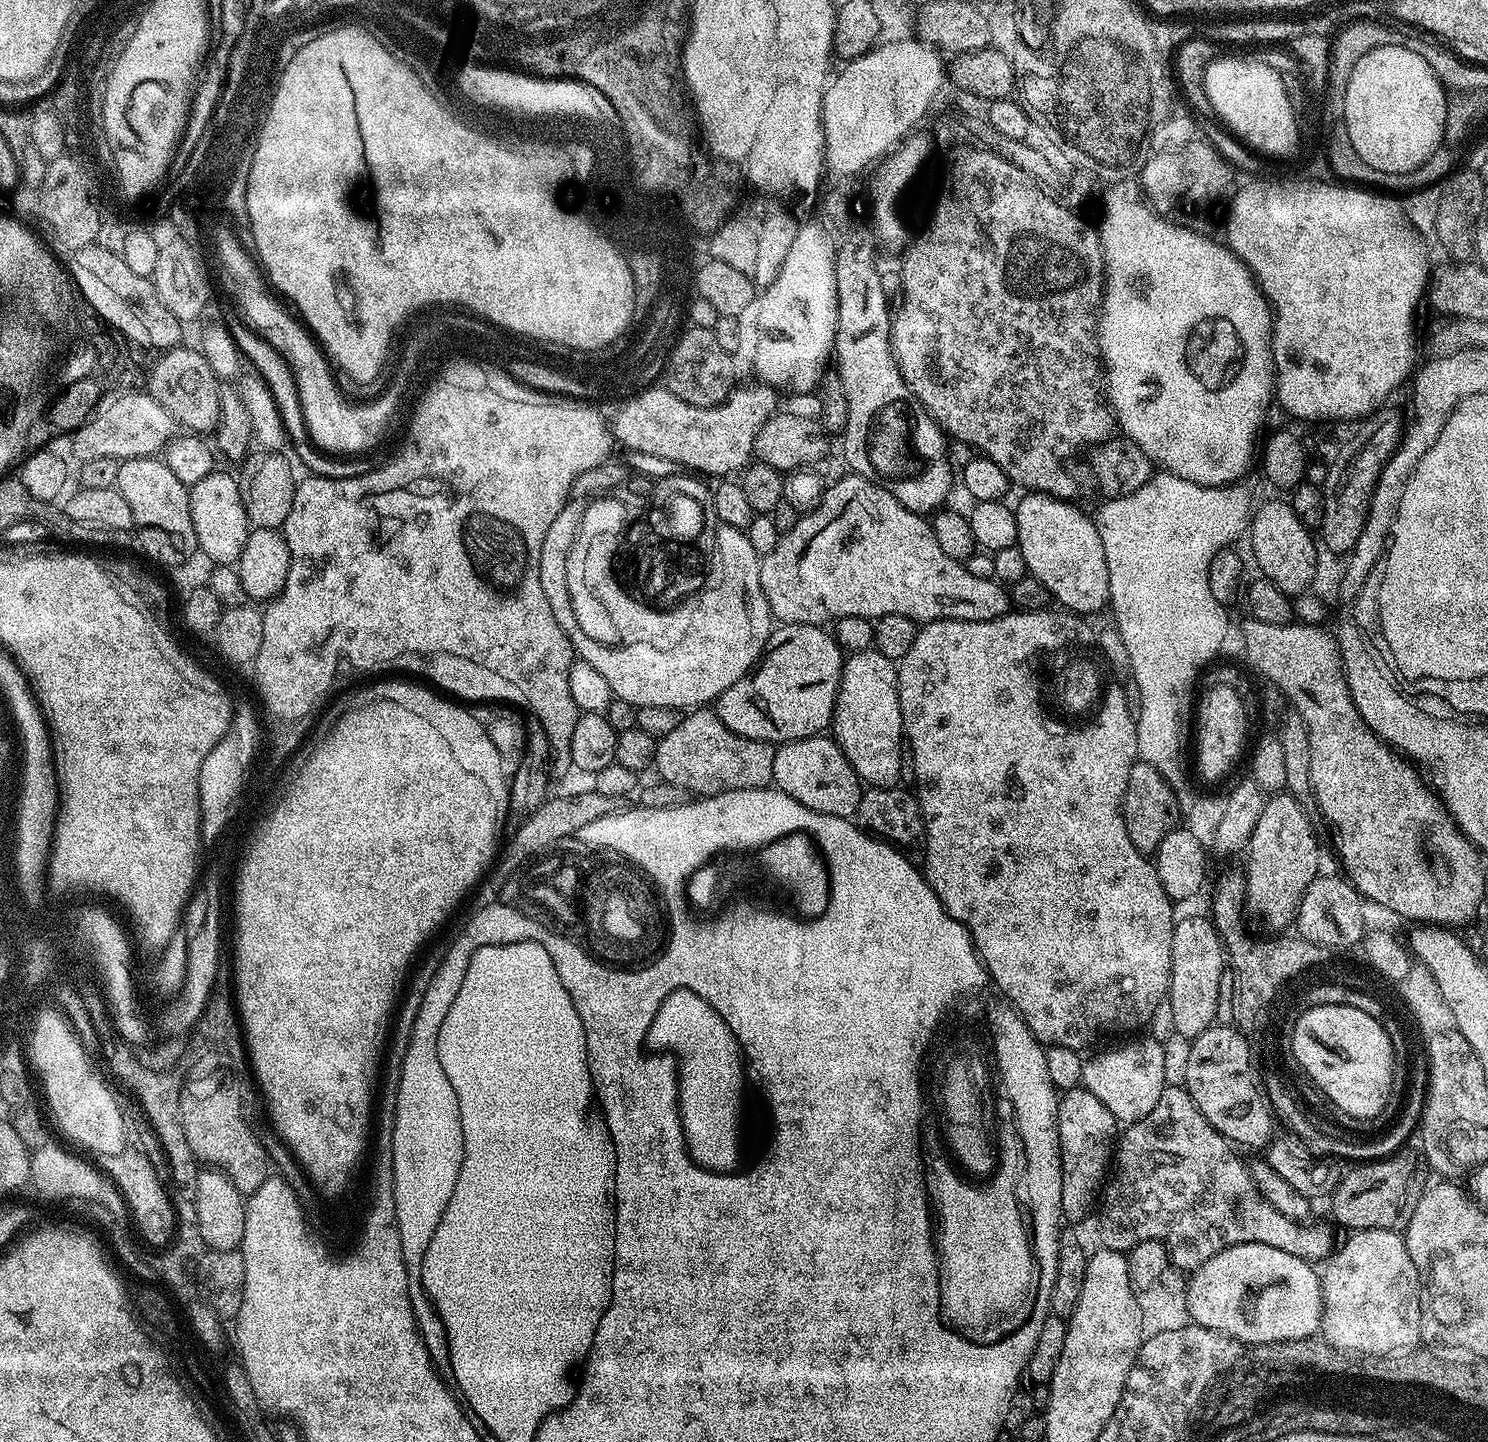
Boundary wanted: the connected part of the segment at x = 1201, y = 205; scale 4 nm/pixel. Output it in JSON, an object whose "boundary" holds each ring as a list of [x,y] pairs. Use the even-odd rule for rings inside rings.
{"boundary":[[[1191,142],[1175,151],[1157,151],[1144,161],[1138,179],[1151,207],[1165,218],[1184,218],[1204,212],[1234,192],[1234,169],[1208,142]]]}

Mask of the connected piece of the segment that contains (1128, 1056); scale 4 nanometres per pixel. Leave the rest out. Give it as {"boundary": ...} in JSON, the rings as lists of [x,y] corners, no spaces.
{"boundary":[[[1145,1036],[1110,1048],[1092,1059],[1088,1058],[1084,1063],[1081,1083],[1114,1114],[1119,1123],[1140,1121],[1150,1114],[1166,1087],[1164,1058],[1163,1043]]]}

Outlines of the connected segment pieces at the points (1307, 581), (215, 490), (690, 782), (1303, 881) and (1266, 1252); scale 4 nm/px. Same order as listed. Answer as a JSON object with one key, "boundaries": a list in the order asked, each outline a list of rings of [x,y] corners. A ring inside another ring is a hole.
{"boundaries":[[[[1268,500],[1257,507],[1250,517],[1252,553],[1258,558],[1260,576],[1274,582],[1289,598],[1305,595],[1316,580],[1317,541],[1313,533],[1294,514],[1291,503],[1284,500]]],[[[213,470],[202,478],[202,482],[190,485],[190,518],[194,521],[197,549],[205,552],[213,565],[235,565],[242,554],[242,546],[246,546],[250,525],[246,518],[246,506],[242,506],[239,479],[233,473],[231,476],[228,472],[220,471]]],[[[701,706],[687,714],[681,715],[678,726],[670,730],[670,734],[659,737],[656,746],[656,758],[654,761],[654,772],[665,784],[682,786],[693,797],[703,798],[706,796],[717,796],[730,790],[746,790],[747,788],[767,788],[772,784],[774,774],[774,754],[776,748],[765,740],[746,738],[742,734],[734,734],[730,726],[726,726],[715,711]]],[[[1295,795],[1285,796],[1269,804],[1264,816],[1259,816],[1249,837],[1248,868],[1246,867],[1246,900],[1264,912],[1264,923],[1270,926],[1290,926],[1296,922],[1296,911],[1316,877],[1321,875],[1320,844],[1312,829],[1312,820]]],[[[1246,1242],[1245,1244],[1235,1244],[1202,1262],[1202,1266],[1191,1273],[1186,1287],[1191,1291],[1191,1310],[1197,1318],[1204,1323],[1211,1324],[1214,1328],[1223,1328],[1224,1331],[1236,1333],[1236,1336],[1244,1337],[1245,1340],[1272,1340],[1272,1338],[1284,1338],[1284,1336],[1300,1336],[1305,1332],[1311,1332],[1312,1327],[1316,1326],[1316,1316],[1320,1313],[1320,1286],[1321,1273],[1316,1272],[1309,1261],[1298,1258],[1294,1254],[1286,1254],[1286,1250],[1274,1250],[1274,1246],[1266,1246],[1258,1242]]]]}

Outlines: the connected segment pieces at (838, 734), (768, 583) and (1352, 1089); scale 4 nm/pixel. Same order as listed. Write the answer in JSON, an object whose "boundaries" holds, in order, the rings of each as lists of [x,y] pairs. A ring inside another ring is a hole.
{"boundaries":[[[[870,647],[864,652],[853,652],[845,659],[843,674],[840,676],[840,690],[836,695],[836,713],[832,716],[831,735],[840,745],[842,754],[865,785],[874,788],[895,788],[901,783],[900,771],[906,768],[906,741],[904,723],[898,698],[897,665],[886,654]]],[[[855,474],[847,475],[842,477],[841,480],[834,481],[833,484],[831,481],[825,487],[824,497],[821,498],[817,508],[813,512],[803,513],[797,519],[795,526],[779,537],[774,550],[770,550],[761,559],[760,573],[762,574],[762,590],[766,594],[766,600],[773,617],[780,624],[818,624],[828,626],[837,620],[850,618],[851,616],[861,616],[864,619],[875,621],[881,616],[889,616],[890,614],[899,614],[899,616],[905,616],[917,622],[927,622],[929,620],[986,622],[990,618],[1003,616],[1005,612],[1009,611],[1009,589],[995,578],[978,578],[977,575],[970,574],[961,561],[950,558],[950,554],[944,553],[942,546],[938,546],[938,542],[934,538],[934,530],[931,523],[921,513],[911,512],[906,506],[902,506],[902,502],[898,502],[898,498],[894,498],[894,494],[890,494],[890,490],[886,490],[882,486],[878,486],[861,476]]],[[[1350,1005],[1306,1010],[1292,1034],[1293,1061],[1316,1084],[1325,1101],[1356,1120],[1372,1120],[1389,1107],[1394,1049],[1383,1026],[1370,1013]]]]}

